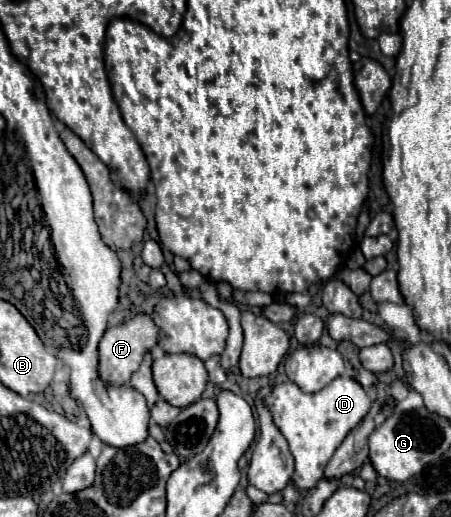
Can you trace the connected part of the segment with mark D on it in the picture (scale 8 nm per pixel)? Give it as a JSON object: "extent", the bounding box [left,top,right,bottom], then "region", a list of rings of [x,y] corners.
{"extent":[264,377,370,489],"region":[[[336,377],[318,393],[304,393],[292,381],[280,383],[272,389],[268,397],[264,397],[264,403],[270,407],[274,425],[288,441],[290,453],[294,457],[292,485],[296,489],[310,489],[322,479],[324,467],[334,455],[336,447],[370,409],[368,395],[360,387],[360,383],[350,377]]]}

